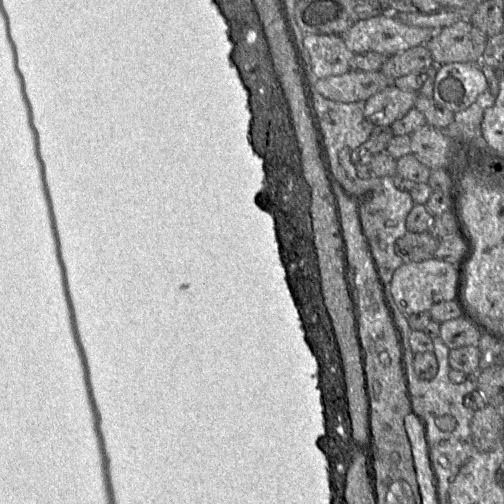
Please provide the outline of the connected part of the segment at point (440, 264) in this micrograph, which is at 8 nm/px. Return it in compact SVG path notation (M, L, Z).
M435 258L415 263L403 263L392 277L392 295L400 311L409 316L430 311L440 302L451 301L454 293L454 264Z

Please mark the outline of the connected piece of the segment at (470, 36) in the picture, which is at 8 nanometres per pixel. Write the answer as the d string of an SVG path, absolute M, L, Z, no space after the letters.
M459 22L435 32L425 44L435 65L481 63L487 37L468 22Z

